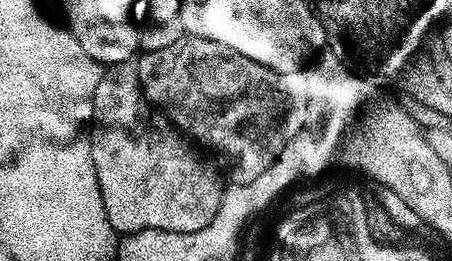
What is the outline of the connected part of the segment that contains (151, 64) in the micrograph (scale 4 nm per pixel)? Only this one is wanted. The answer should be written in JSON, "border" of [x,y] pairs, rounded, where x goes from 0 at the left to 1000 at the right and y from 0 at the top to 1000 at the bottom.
{"border":[[[420,138],[374,169],[374,184],[323,195],[314,215],[316,226],[305,226],[303,264],[308,318],[316,330],[316,364],[327,395],[343,414],[354,406],[378,464],[372,471],[425,548],[438,552],[451,579],[469,575],[487,590],[511,632],[513,701],[569,690],[569,674],[577,674],[577,659],[586,659],[586,644],[613,613],[631,552],[639,552],[639,536],[648,536],[648,521],[657,521],[679,467],[684,333],[677,264],[608,276],[569,230],[529,211],[513,184],[493,180],[471,153]]]}

